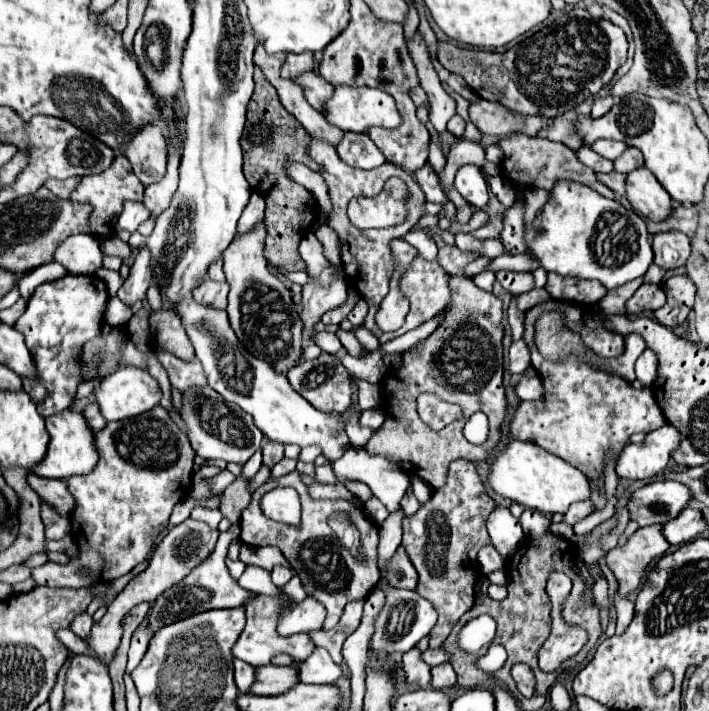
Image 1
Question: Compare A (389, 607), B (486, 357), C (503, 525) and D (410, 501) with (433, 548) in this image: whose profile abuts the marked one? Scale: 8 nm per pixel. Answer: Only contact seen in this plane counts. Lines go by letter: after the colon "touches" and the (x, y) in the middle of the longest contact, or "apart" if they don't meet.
A: touches (432, 607)
B: touches (448, 468)
C: touches (486, 525)
D: touches (414, 512)

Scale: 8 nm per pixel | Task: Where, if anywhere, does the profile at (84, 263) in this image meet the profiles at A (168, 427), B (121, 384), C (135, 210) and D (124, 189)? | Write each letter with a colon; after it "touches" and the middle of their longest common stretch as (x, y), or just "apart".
A: apart
B: apart
C: apart
D: touches (94, 235)

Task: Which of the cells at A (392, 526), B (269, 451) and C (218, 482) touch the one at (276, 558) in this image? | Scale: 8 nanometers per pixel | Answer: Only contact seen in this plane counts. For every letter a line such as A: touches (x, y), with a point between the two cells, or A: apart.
A: apart
B: apart
C: apart

